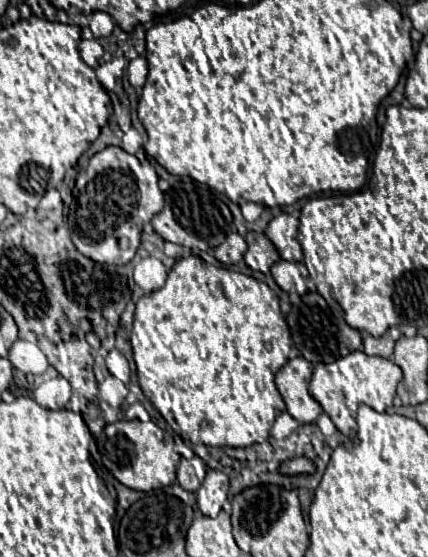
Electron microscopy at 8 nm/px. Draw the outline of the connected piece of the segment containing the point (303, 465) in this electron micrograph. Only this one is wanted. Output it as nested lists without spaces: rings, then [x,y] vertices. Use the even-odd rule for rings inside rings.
[[[294,457],[280,463],[278,471],[282,475],[312,475],[316,471],[316,465],[308,457]]]

